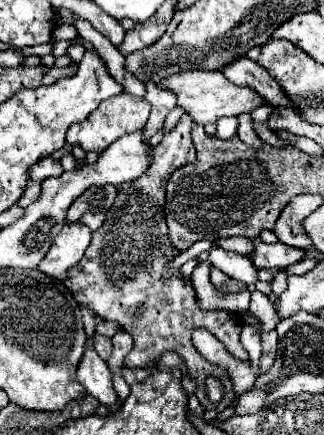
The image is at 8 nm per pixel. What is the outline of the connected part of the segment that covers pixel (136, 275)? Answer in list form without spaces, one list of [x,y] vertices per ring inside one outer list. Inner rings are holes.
[[[184,114],[178,122],[178,126],[164,136],[164,140],[150,152],[150,164],[148,168],[142,172],[140,178],[132,180],[132,182],[126,182],[122,184],[122,190],[118,192],[112,208],[108,210],[106,214],[106,220],[104,224],[92,234],[92,240],[90,240],[90,246],[86,248],[86,254],[84,258],[80,260],[80,264],[76,264],[72,270],[70,270],[70,276],[68,280],[64,282],[66,288],[72,292],[74,300],[82,306],[86,306],[88,310],[92,310],[94,314],[98,314],[102,320],[110,320],[110,322],[116,322],[120,324],[128,334],[132,334],[134,338],[134,348],[130,350],[130,354],[124,358],[124,364],[130,366],[130,368],[140,368],[142,364],[150,364],[152,358],[158,358],[162,356],[164,352],[172,350],[176,354],[180,354],[184,360],[186,360],[186,366],[188,366],[188,376],[192,380],[198,382],[198,390],[196,390],[196,396],[200,400],[200,404],[204,406],[204,410],[216,410],[216,412],[222,412],[232,400],[234,400],[234,392],[232,392],[232,380],[228,378],[228,374],[224,374],[224,370],[220,370],[218,366],[214,364],[208,364],[200,354],[198,350],[192,346],[192,332],[196,328],[206,328],[210,330],[226,348],[228,352],[238,358],[238,360],[248,360],[248,352],[242,348],[240,344],[240,320],[236,314],[228,312],[228,310],[202,310],[198,306],[198,300],[196,300],[196,292],[192,288],[192,280],[180,276],[178,270],[168,270],[168,264],[180,254],[172,242],[170,242],[170,236],[168,236],[168,226],[166,226],[166,220],[164,220],[164,186],[166,186],[166,180],[170,178],[170,174],[180,168],[182,164],[188,164],[190,160],[194,160],[194,144],[190,140],[190,126],[192,126],[192,120]],[[206,378],[218,378],[224,386],[224,398],[220,402],[212,402],[208,400],[208,392],[206,392]]]

